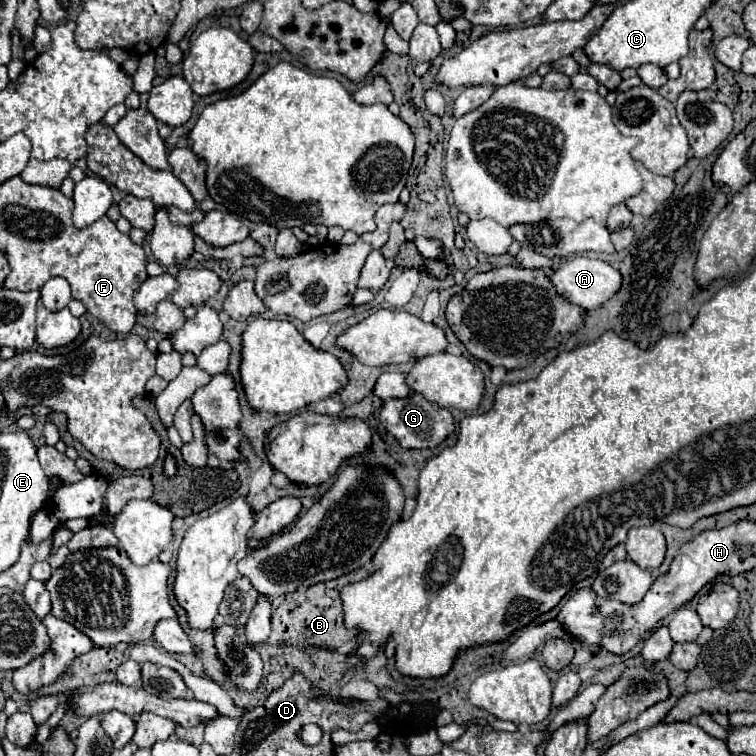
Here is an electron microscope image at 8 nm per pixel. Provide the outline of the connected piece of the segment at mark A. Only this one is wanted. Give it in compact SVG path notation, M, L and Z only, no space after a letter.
M574 256L554 270L552 284L556 292L560 292L560 296L570 300L572 304L578 304L582 310L596 310L620 290L622 274L604 260L588 258L588 256Z

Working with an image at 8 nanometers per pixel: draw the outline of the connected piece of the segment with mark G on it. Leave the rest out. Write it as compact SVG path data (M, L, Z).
M418 392L410 394L408 398L386 400L382 406L380 422L388 428L390 434L394 434L394 438L400 442L402 448L436 448L454 430L454 418L452 418L450 410L428 402Z

